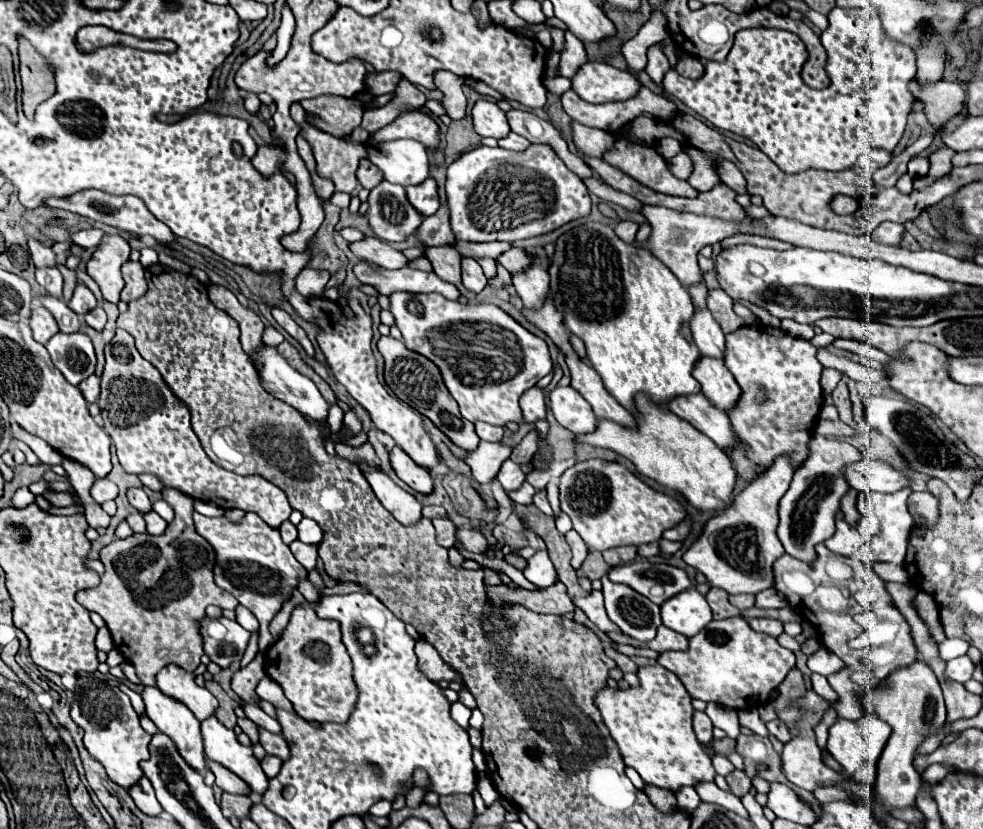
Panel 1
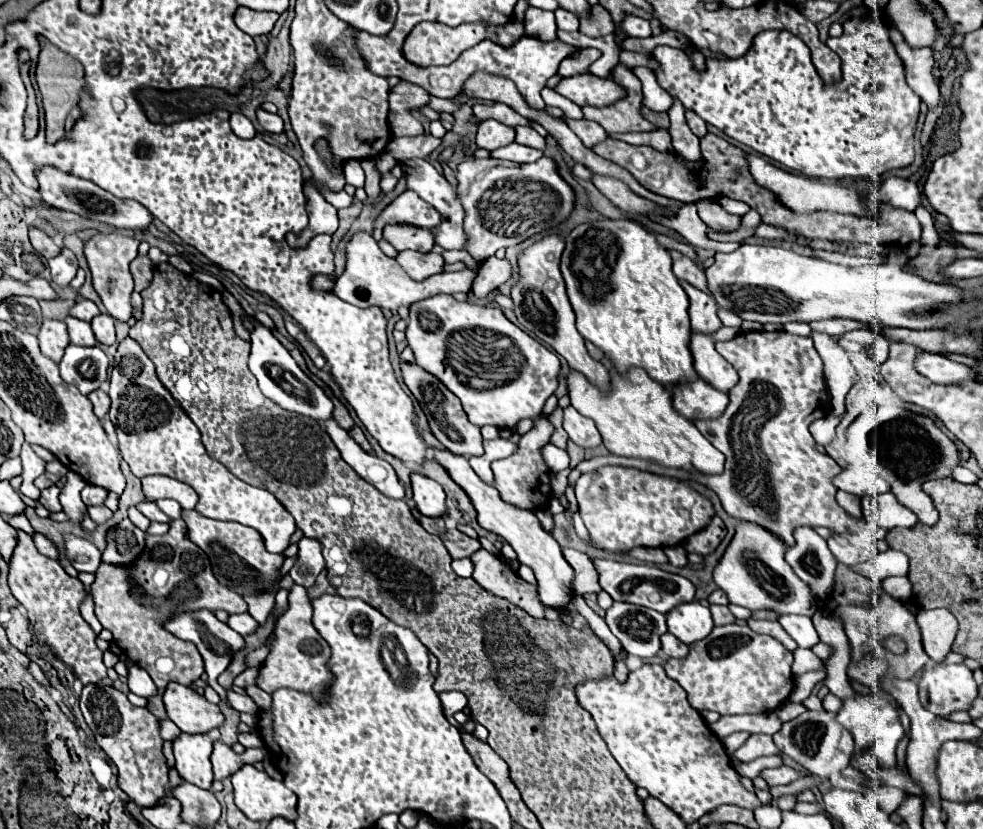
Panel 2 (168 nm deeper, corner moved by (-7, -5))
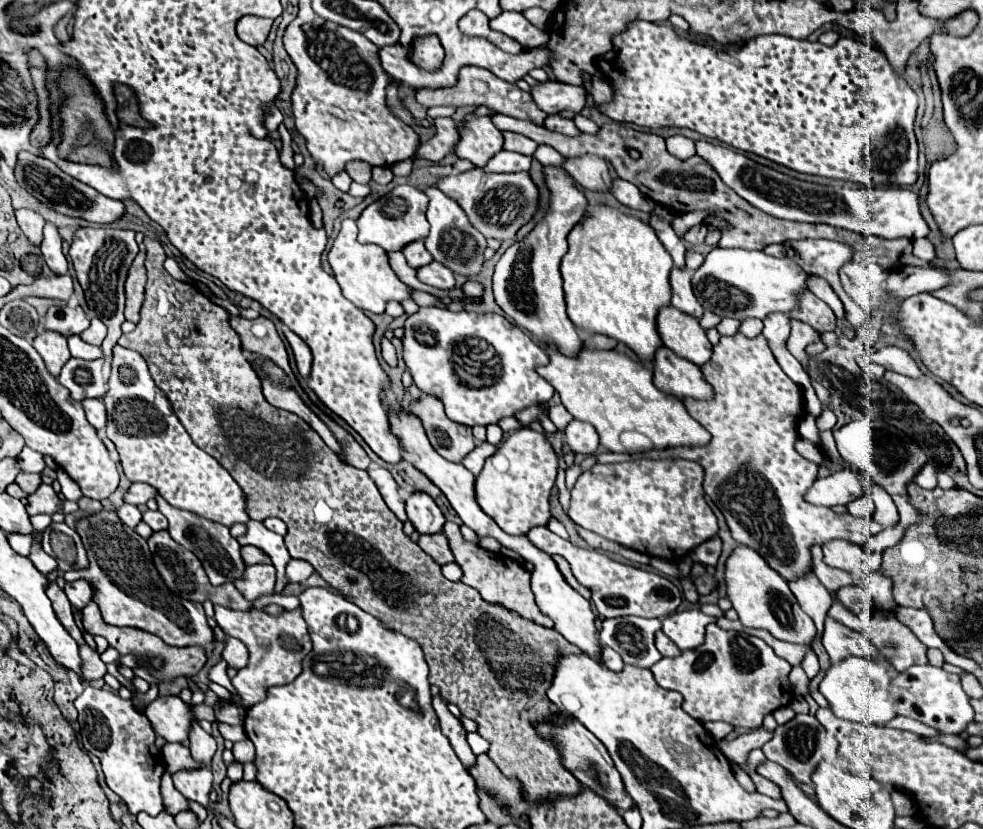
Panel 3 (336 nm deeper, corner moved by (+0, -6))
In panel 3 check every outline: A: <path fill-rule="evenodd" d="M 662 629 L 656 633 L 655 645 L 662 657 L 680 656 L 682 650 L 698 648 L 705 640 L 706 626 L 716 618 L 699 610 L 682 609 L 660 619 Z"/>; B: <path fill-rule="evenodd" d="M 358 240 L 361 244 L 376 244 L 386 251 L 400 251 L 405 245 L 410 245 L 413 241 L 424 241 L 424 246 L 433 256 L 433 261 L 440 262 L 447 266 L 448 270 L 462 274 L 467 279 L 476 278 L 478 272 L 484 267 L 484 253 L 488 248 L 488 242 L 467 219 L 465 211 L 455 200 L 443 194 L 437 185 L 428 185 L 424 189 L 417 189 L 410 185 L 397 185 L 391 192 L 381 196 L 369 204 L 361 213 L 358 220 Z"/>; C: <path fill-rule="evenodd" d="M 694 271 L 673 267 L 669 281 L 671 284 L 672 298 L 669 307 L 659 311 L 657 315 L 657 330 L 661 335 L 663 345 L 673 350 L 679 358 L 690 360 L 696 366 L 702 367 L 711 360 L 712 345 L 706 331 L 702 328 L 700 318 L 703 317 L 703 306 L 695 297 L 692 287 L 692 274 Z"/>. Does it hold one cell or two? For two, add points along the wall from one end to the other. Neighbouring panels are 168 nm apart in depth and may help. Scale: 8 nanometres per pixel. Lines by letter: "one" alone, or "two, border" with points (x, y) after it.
A: two, border (662, 629), (671, 640), (681, 650)
B: two, border (422, 189), (427, 199), (425, 216), (429, 225), (427, 234), (423, 238), (424, 240)
C: two, border (669, 305), (684, 312), (699, 319)

